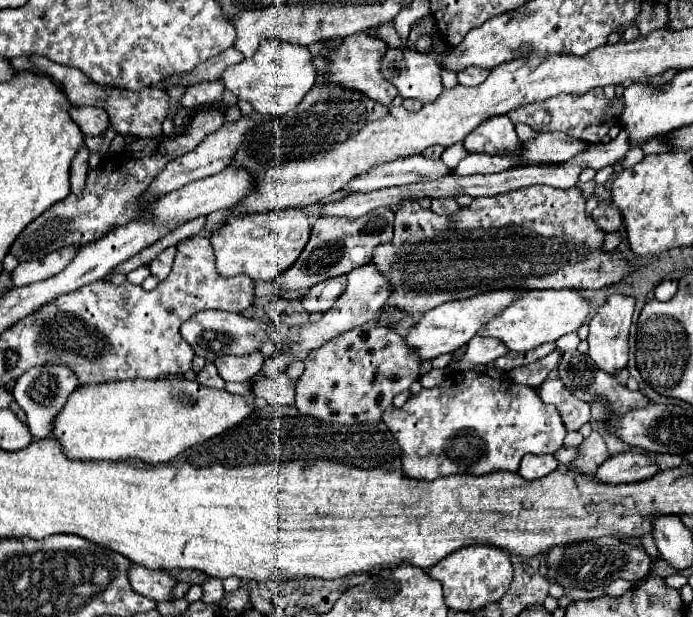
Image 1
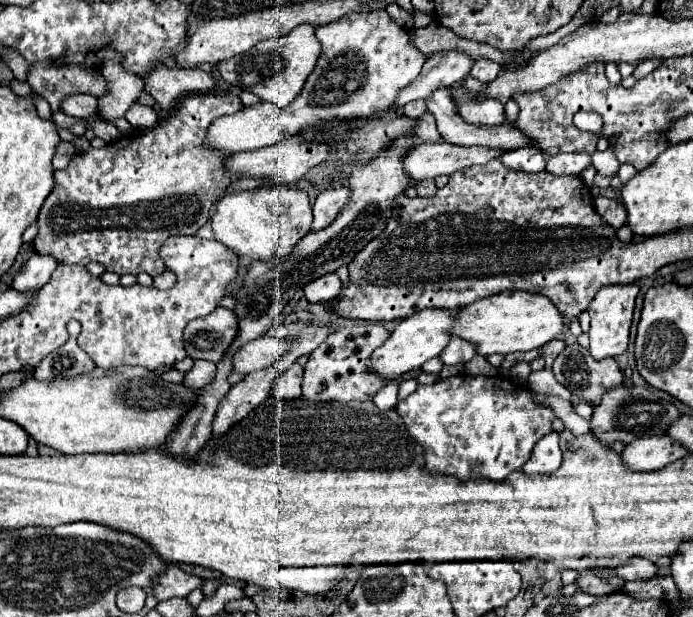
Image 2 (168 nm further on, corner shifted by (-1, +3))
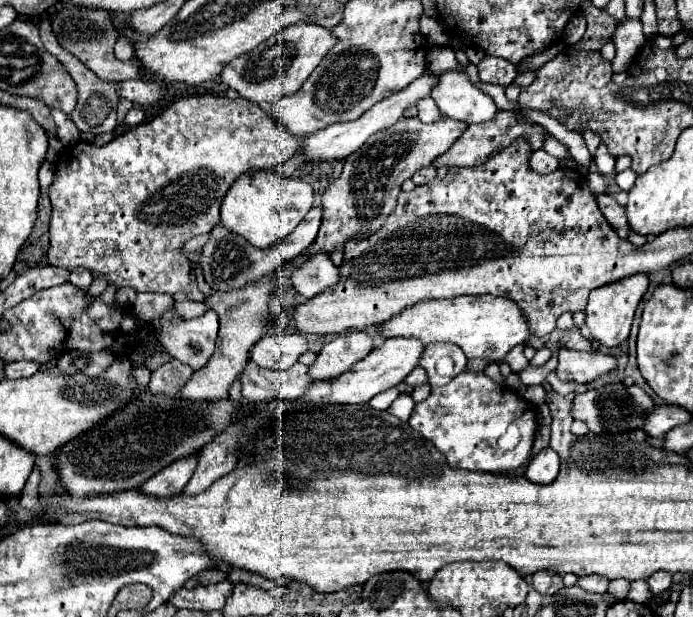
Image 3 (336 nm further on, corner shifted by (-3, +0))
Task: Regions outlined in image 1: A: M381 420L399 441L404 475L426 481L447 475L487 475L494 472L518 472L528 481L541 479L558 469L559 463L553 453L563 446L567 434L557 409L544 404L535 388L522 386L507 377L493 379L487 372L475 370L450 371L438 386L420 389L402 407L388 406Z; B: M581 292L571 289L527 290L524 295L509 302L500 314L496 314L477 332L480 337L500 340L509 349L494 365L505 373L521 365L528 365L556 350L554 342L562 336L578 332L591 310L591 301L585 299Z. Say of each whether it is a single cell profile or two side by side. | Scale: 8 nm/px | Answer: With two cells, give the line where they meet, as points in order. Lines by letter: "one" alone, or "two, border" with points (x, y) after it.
A: two, border (552, 454), (528, 453), (519, 462), (518, 471)
B: two, border (553, 342), (540, 344), (528, 351), (509, 352)

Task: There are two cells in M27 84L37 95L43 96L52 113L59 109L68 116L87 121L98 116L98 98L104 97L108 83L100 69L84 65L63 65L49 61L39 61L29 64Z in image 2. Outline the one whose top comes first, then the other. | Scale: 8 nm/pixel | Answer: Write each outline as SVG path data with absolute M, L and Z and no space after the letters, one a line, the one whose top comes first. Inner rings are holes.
M49 61L29 64L27 84L37 95L43 96L52 113L60 109L65 97L73 94L91 94L104 97L108 83L100 69L84 65L63 65Z
M73 94L63 99L60 110L70 117L87 121L98 116L98 99L91 94Z

